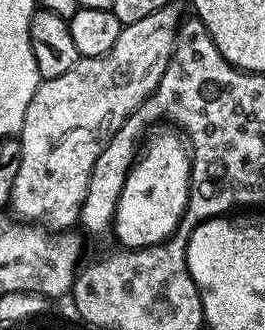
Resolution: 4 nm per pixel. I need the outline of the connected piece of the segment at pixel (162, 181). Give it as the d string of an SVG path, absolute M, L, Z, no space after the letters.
M160 127L154 135L142 145L141 155L127 173L119 201L115 204L113 236L127 250L162 244L179 225L187 198L191 194L192 153L170 127Z

